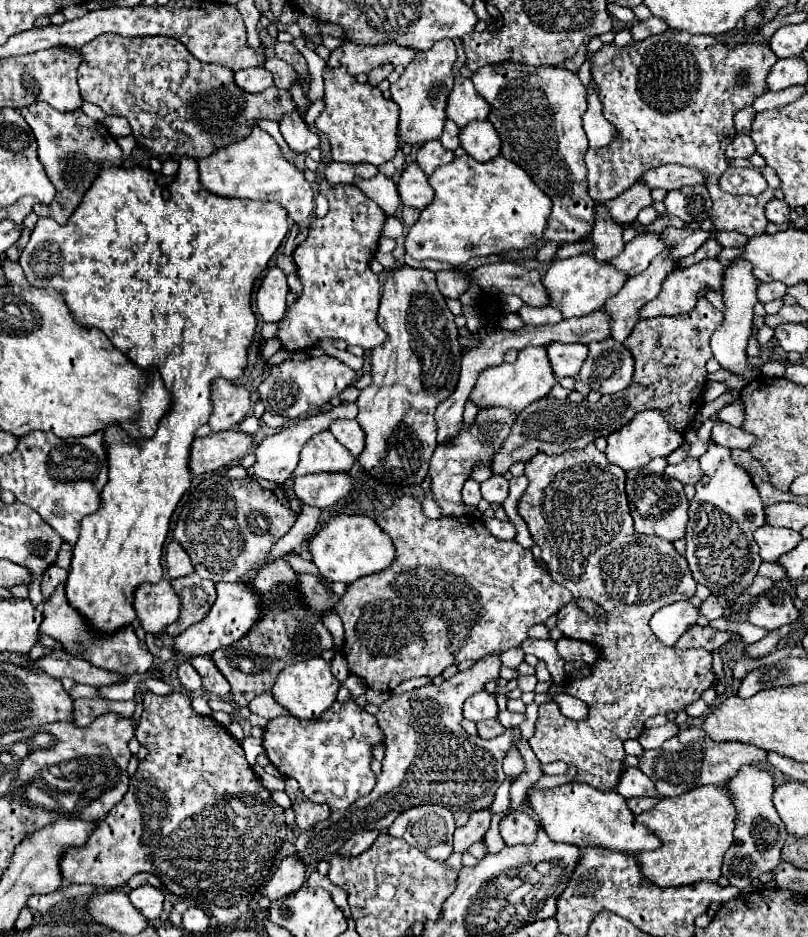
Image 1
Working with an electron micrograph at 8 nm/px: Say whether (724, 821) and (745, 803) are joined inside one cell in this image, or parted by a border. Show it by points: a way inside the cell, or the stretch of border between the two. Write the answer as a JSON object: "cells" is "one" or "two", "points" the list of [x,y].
{"cells":"two","points":[[721,876],[724,855],[733,843],[733,832],[737,815],[732,794],[729,794],[728,788],[725,786]]}

